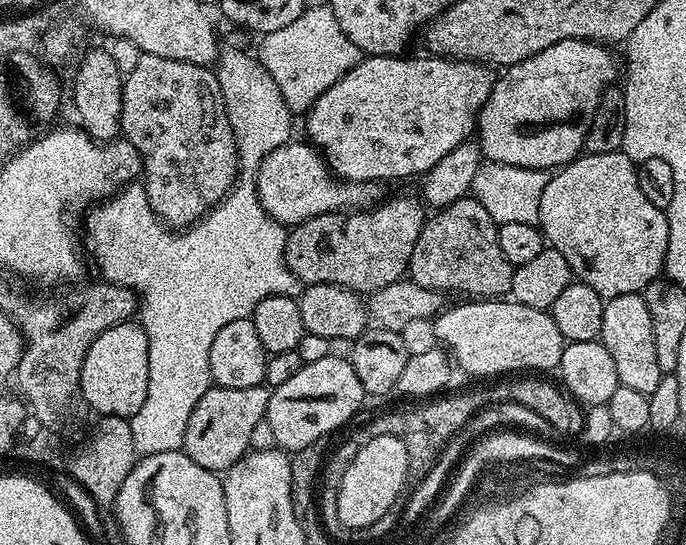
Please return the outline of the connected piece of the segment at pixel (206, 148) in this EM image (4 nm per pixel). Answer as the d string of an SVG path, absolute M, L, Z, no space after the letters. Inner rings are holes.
M147 54L139 58L124 76L120 131L123 139L140 151L142 183L156 217L168 226L194 224L227 196L238 179L240 153L236 151L236 132L226 114L220 83L215 71L202 64Z

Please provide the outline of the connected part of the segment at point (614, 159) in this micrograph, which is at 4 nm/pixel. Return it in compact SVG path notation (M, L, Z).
M625 152L581 154L563 168L553 171L542 193L538 227L550 247L566 258L573 277L590 286L590 290L598 290L605 300L622 294L643 293L650 282L661 279L668 249L668 214L642 194L636 164Z

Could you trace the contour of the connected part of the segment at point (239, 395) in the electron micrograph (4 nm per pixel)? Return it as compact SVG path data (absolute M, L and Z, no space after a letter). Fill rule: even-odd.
M264 384L245 388L209 388L206 394L202 394L202 398L198 398L198 406L194 406L190 422L186 422L182 450L206 470L217 474L227 472L248 455L250 433L260 420L265 419L269 395L269 389Z

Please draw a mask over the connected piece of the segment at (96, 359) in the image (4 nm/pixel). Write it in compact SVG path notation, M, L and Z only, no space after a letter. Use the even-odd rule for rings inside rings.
M139 323L119 324L106 330L90 346L80 374L80 389L93 413L101 417L123 416L130 418L148 397L150 358L148 339Z

